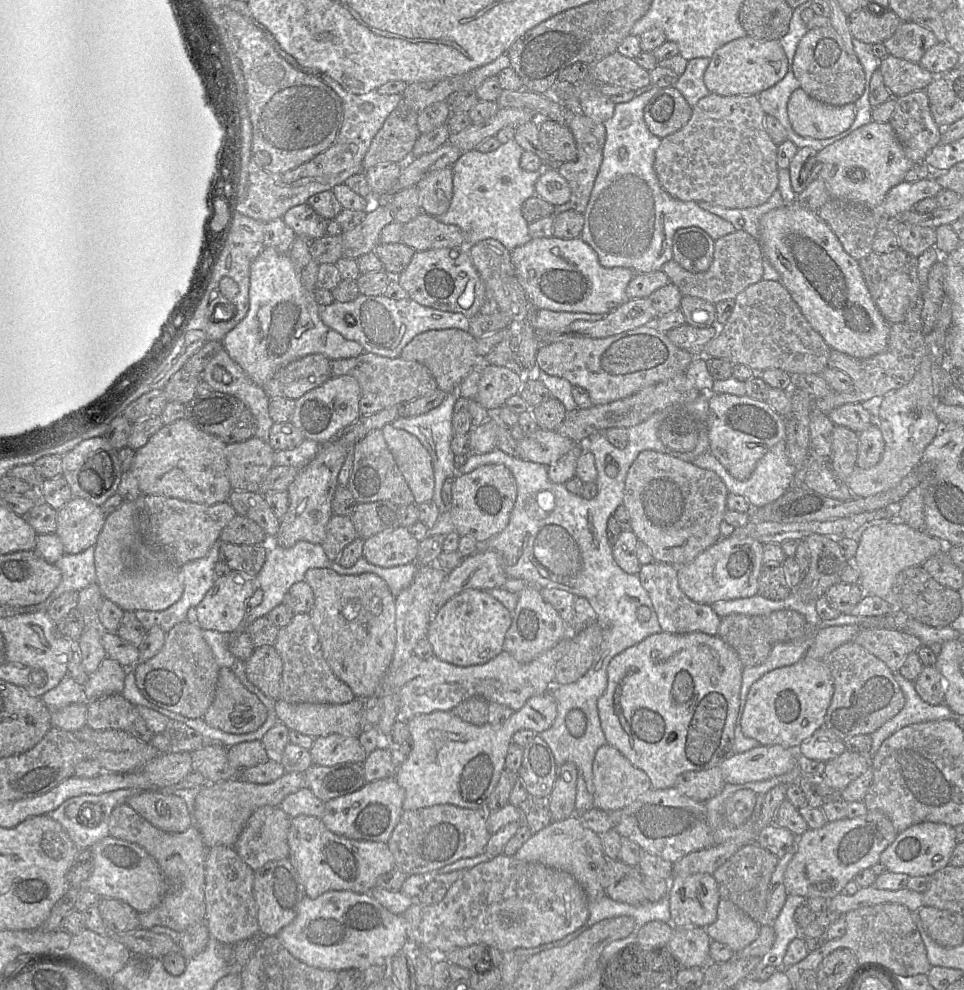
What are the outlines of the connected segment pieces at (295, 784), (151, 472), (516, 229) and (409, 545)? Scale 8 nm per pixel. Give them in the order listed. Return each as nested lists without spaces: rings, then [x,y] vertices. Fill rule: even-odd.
[[[286,772],[268,784],[251,783],[239,778],[206,784],[196,797],[193,825],[200,831],[205,846],[232,847],[255,810],[262,806],[279,807],[288,795],[308,788],[304,773]]]
[[[187,419],[164,425],[142,448],[136,451],[131,472],[138,480],[141,494],[165,496],[182,501],[213,505],[228,501],[232,487],[228,477],[226,444],[209,435]]]
[[[512,139],[492,152],[481,152],[477,148],[464,151],[453,164],[454,193],[450,207],[447,212],[435,217],[442,223],[457,225],[465,236],[467,246],[493,238],[512,251],[532,239],[522,207],[528,198],[536,194],[535,184],[543,169],[522,169],[520,159],[523,151]],[[504,176],[510,177],[509,183],[503,181]]]
[[[399,526],[365,539],[363,557],[369,563],[383,568],[414,563],[419,543],[408,528]]]

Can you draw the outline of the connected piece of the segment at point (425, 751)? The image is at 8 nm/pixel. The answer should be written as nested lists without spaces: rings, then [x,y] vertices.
[[[551,691],[529,698],[522,708],[515,711],[501,726],[489,723],[477,726],[463,721],[452,711],[434,711],[416,715],[405,720],[409,727],[413,749],[405,762],[396,769],[394,779],[404,790],[403,811],[425,808],[439,804],[452,804],[463,808],[486,807],[486,802],[505,769],[505,758],[513,735],[524,729],[537,734],[548,730],[557,716],[557,703]]]

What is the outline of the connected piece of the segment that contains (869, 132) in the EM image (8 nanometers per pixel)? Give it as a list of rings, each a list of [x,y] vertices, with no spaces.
[[[874,120],[820,150],[816,159],[821,163],[818,176],[824,180],[831,198],[878,209],[889,190],[904,181],[906,173],[915,166],[905,155],[890,123]]]

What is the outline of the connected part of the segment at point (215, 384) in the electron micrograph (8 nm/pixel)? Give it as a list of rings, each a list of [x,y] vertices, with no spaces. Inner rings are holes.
[[[222,349],[208,363],[201,374],[201,379],[208,383],[215,392],[225,393],[243,401],[257,421],[255,436],[269,442],[270,428],[274,423],[269,415],[270,397],[230,357],[225,349]],[[216,366],[223,366],[232,374],[230,384],[222,384],[214,379],[213,370]]]

